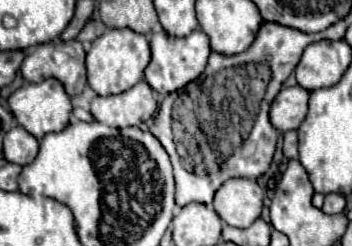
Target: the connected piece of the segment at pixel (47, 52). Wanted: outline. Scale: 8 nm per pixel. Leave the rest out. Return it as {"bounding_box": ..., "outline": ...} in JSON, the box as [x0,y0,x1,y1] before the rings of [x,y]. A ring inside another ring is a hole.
{"bounding_box":[22,40,86,96],"outline":[[[78,40],[38,44],[22,62],[22,76],[28,82],[40,82],[54,76],[60,80],[70,96],[82,94],[86,86],[84,48]],[[38,78],[38,80],[32,80]]]}

